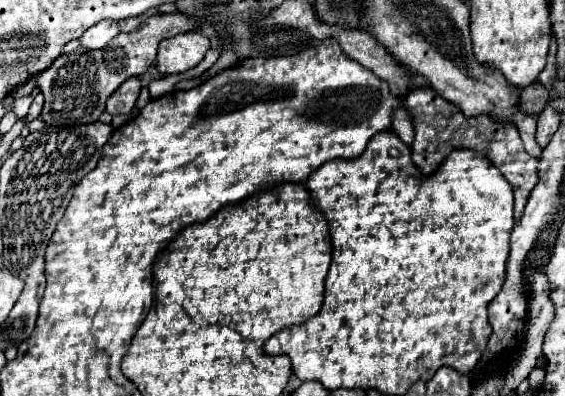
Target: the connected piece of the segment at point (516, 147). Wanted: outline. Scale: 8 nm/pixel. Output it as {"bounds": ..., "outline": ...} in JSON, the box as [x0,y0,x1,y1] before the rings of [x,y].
{"bounds":[405,86,539,222],"outline":[[[429,86],[413,90],[411,96],[405,98],[405,106],[413,114],[413,126],[415,126],[415,140],[411,146],[411,156],[413,156],[415,166],[423,172],[423,176],[431,176],[431,172],[435,172],[435,168],[443,164],[443,160],[455,148],[469,148],[469,150],[481,152],[503,172],[507,182],[513,186],[515,222],[519,222],[519,216],[523,216],[527,198],[537,184],[537,162],[539,160],[525,152],[517,128],[513,128],[511,124],[495,122],[491,116],[467,118],[455,104],[443,100]]]}

